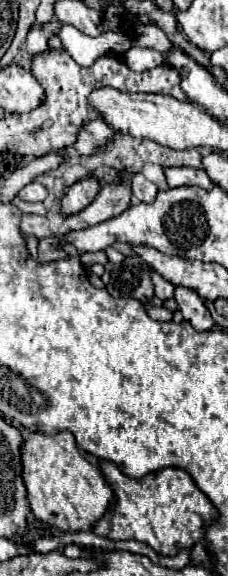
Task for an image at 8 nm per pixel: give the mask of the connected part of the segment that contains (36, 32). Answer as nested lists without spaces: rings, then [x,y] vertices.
[[[51,19],[51,21],[43,23],[43,25],[33,23],[31,29],[29,29],[29,33],[27,33],[27,41],[25,41],[27,53],[37,55],[37,53],[47,51],[47,49],[49,49],[49,47],[47,47],[49,37],[51,37],[51,35],[59,35],[61,27],[63,27],[63,23],[57,21],[57,19]]]

